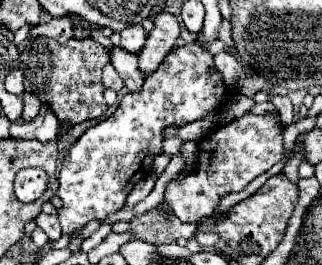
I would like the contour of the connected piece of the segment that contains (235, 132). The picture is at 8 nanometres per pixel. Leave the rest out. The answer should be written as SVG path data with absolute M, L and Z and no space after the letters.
M247 114L233 124L215 128L201 140L199 148L197 170L181 180L171 180L163 198L181 222L197 222L211 214L225 194L243 190L253 178L277 164L283 158L283 134L275 122L275 116Z

